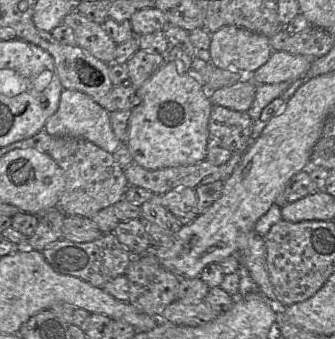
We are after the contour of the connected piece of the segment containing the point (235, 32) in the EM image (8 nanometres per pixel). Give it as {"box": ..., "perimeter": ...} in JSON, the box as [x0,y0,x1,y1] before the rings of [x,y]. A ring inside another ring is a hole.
{"box":[211,26,273,72],"perimeter":[[[224,26],[211,34],[211,62],[230,72],[255,72],[273,52],[267,37],[242,27]]]}

